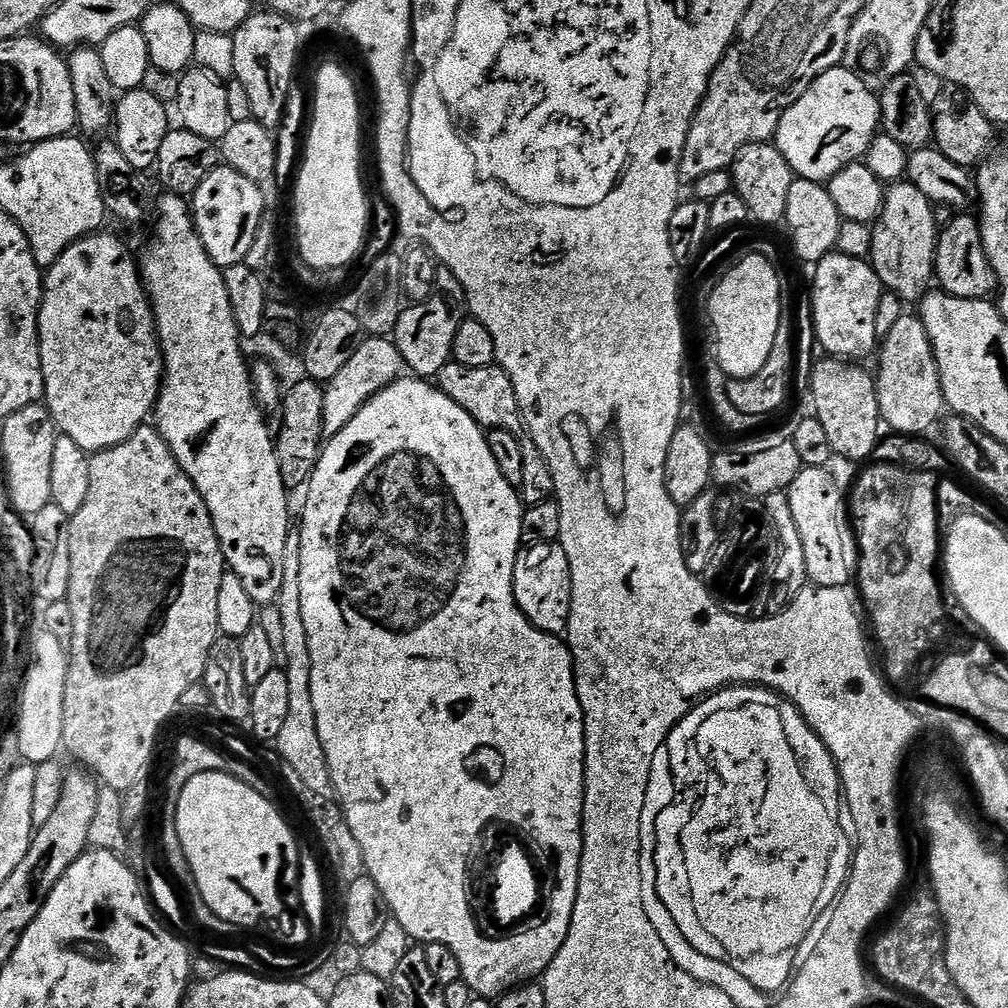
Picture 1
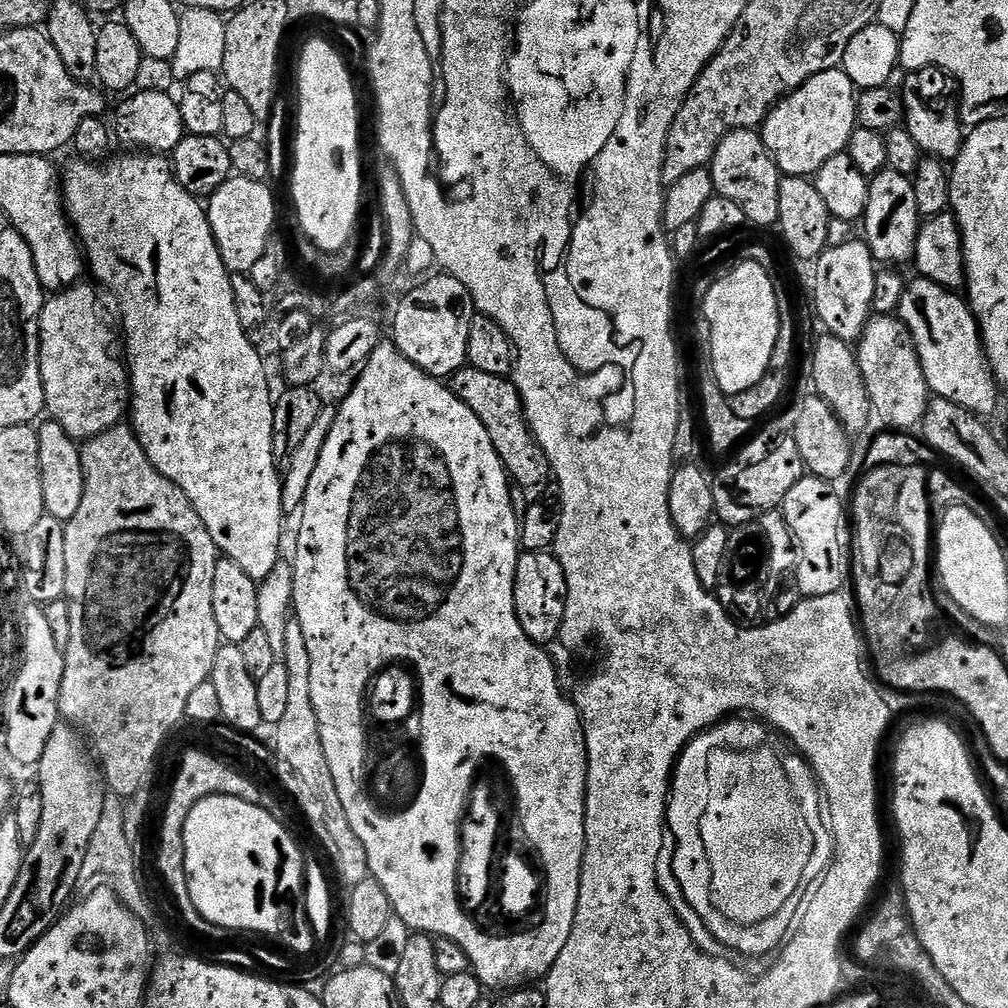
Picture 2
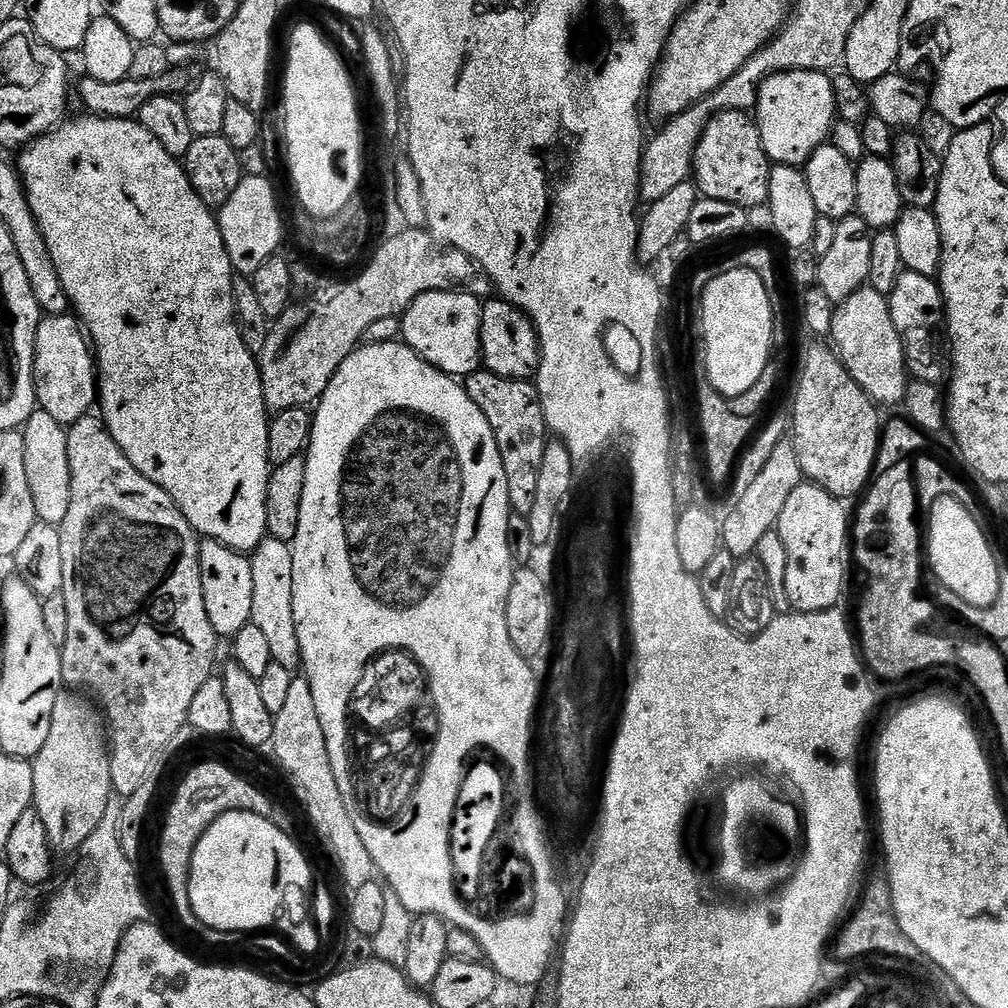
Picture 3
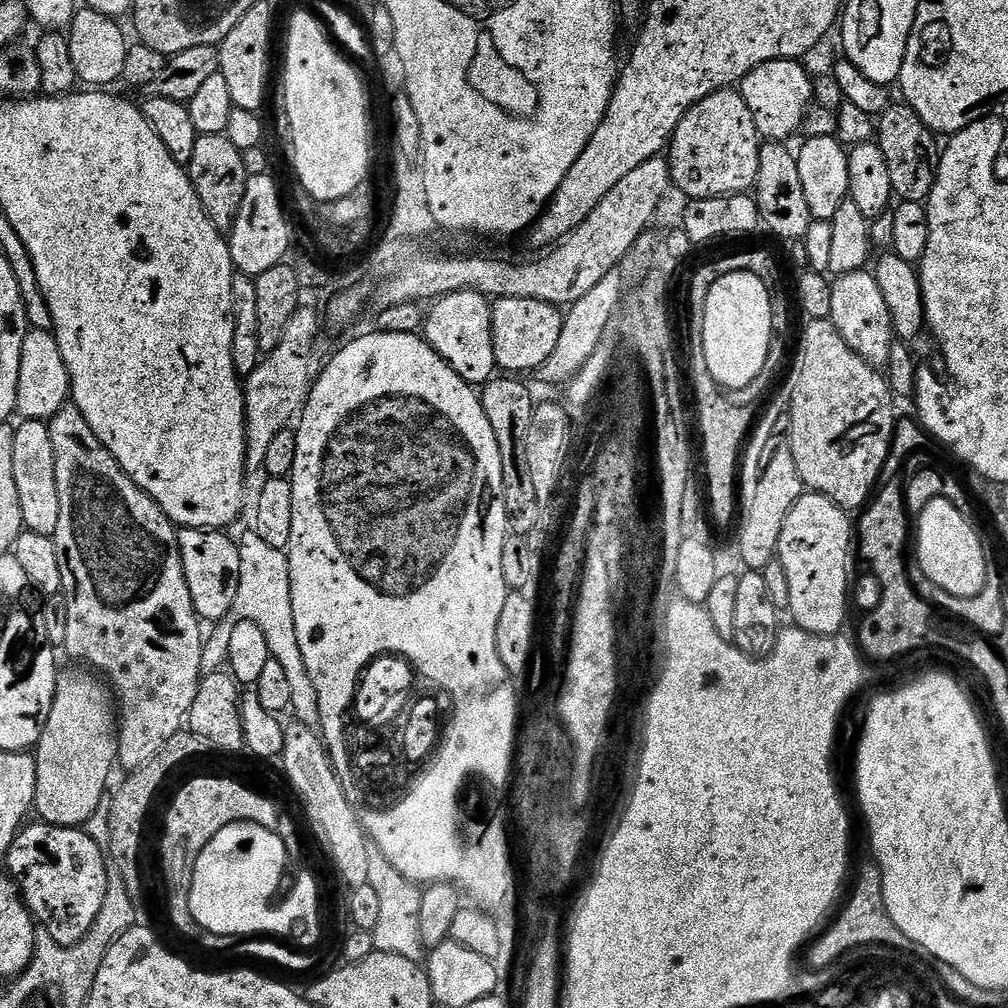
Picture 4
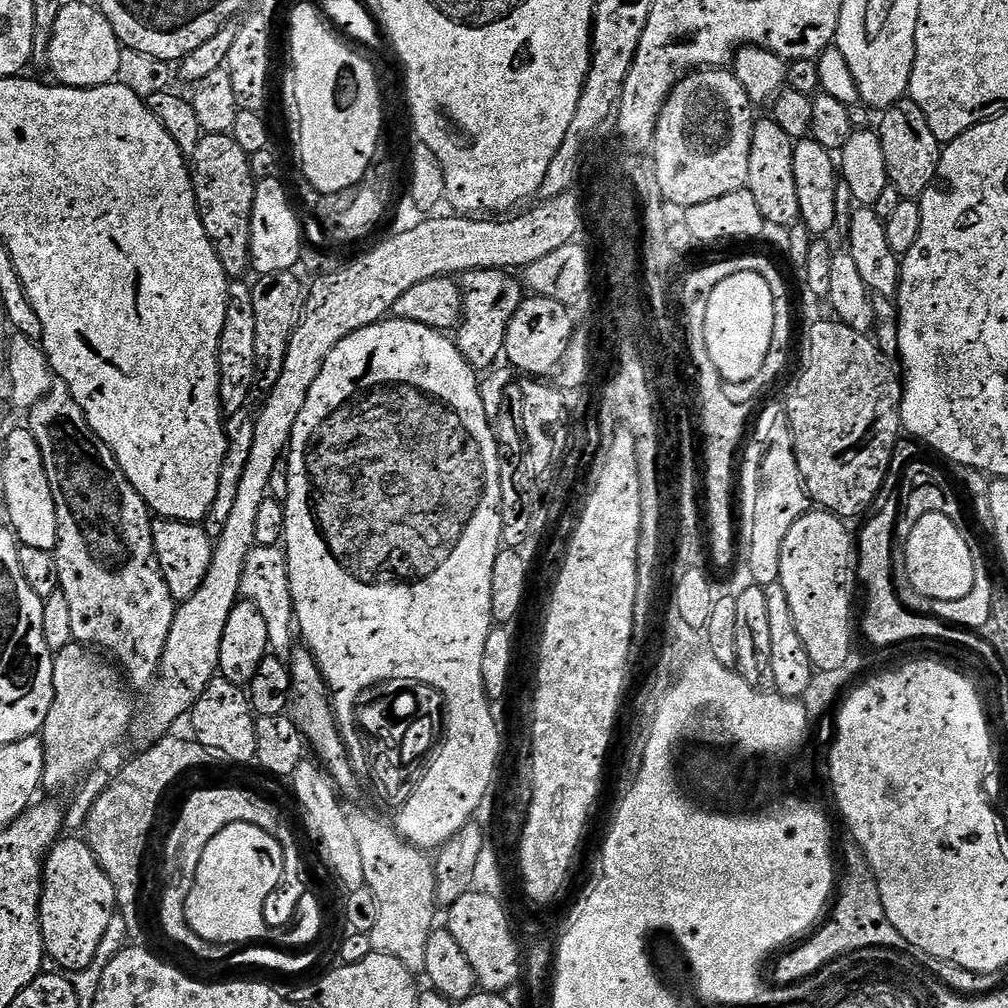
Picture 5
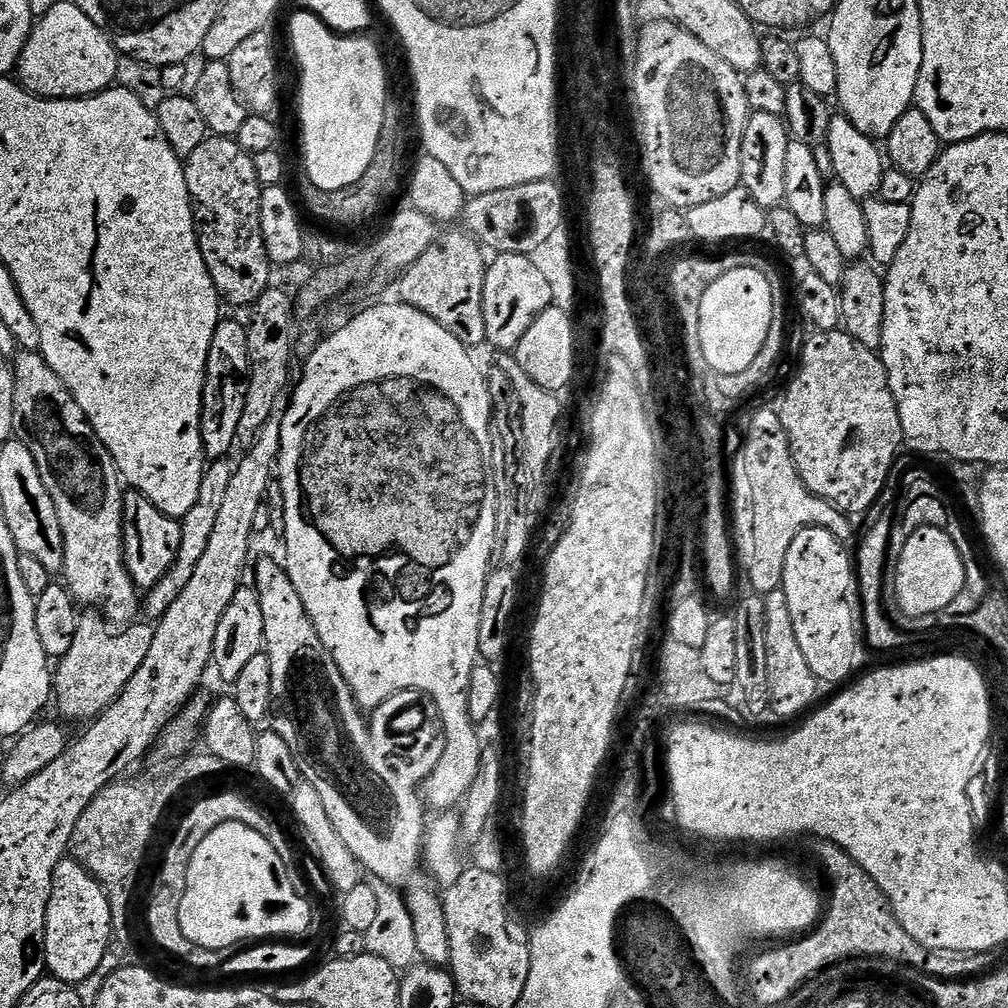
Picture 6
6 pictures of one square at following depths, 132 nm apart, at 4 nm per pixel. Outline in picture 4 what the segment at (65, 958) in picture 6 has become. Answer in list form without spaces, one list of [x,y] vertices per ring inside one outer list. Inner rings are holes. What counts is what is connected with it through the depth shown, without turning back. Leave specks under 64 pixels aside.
[[[25,823],[17,831],[8,851],[7,871],[11,879],[16,881],[20,895],[29,912],[38,921],[39,927],[48,932],[50,938],[54,938],[54,942],[69,948],[81,940],[90,930],[90,926],[94,926],[98,914],[102,914],[102,902],[106,902],[110,864],[106,859],[105,849],[101,845],[99,848],[95,838],[87,836],[83,827],[63,828],[57,824],[35,823]]]

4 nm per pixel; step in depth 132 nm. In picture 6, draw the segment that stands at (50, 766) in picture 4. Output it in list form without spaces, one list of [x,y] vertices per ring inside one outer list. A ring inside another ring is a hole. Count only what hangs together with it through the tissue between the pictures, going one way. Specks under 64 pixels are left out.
[[[88,610],[81,615],[74,643],[64,656],[59,657],[57,664],[60,665],[54,668],[54,704],[60,707],[62,715],[91,722],[119,698],[126,682],[134,678],[154,643],[155,627],[148,622],[140,623],[113,630],[99,611]]]

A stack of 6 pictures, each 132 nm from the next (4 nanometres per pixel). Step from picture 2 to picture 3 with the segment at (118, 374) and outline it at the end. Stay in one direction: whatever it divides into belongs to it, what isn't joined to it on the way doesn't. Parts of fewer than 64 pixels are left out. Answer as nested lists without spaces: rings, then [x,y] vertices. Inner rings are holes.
[[[75,315],[44,316],[34,350],[36,402],[59,424],[70,426],[89,415],[98,404],[98,369],[94,349]]]

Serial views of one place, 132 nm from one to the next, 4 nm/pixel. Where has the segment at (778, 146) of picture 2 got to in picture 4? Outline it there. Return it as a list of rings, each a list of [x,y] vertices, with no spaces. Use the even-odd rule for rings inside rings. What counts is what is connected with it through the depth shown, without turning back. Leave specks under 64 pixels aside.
[[[771,60],[769,64],[758,66],[750,70],[738,85],[738,91],[746,106],[750,106],[750,114],[754,118],[754,126],[758,134],[768,142],[788,142],[795,132],[799,133],[804,127],[804,115],[808,113],[813,103],[812,94],[813,77],[803,68],[800,60]]]

